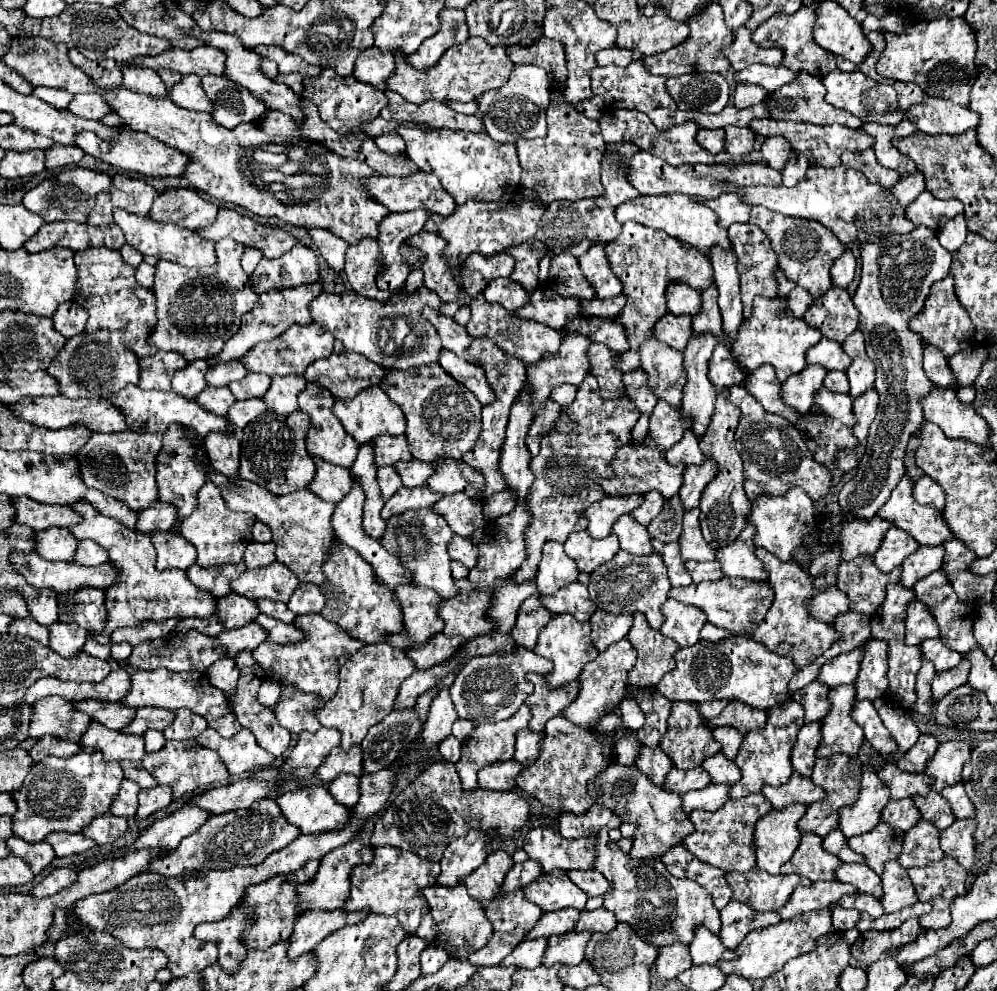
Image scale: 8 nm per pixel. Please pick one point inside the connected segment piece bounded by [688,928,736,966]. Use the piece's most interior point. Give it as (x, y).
(706, 948)

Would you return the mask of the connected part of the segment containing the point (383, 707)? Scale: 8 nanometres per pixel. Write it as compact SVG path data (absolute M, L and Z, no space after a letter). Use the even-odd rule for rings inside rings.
M368 644L360 648L360 652L354 652L340 668L340 686L332 700L324 704L324 708L316 710L316 716L324 728L336 728L342 734L340 746L344 750L352 746L360 746L360 740L364 740L368 728L372 724L378 724L392 712L392 704L398 696L398 688L408 678L416 666L412 660L404 656L402 650L392 648L388 644Z

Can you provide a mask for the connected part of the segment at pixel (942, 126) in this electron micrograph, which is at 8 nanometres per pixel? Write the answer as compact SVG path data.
M926 98L924 102L910 106L906 118L924 134L962 134L976 128L980 120L976 112L940 98Z

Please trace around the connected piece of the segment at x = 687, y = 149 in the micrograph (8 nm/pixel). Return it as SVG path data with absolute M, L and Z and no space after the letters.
M606 110L600 116L598 124L600 124L606 144L630 142L630 144L636 144L640 150L646 150L654 156L664 156L666 162L672 166L682 166L682 164L708 164L708 166L712 166L714 164L714 156L708 154L704 148L700 148L696 142L698 126L694 122L686 122L682 126L672 126L672 128L660 132L652 124L652 120L638 110Z

